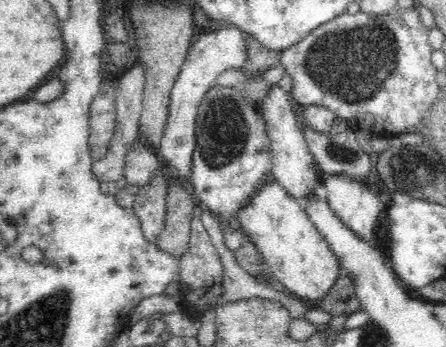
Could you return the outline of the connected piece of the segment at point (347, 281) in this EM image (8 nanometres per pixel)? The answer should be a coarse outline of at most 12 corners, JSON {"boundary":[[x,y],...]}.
{"boundary":[[341,276],[317,306],[332,316],[356,312],[354,279]]}

